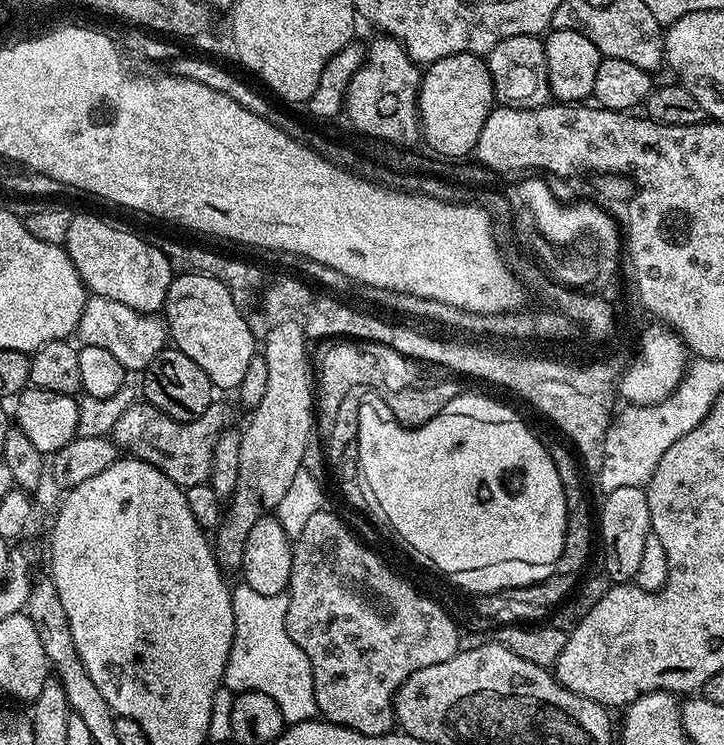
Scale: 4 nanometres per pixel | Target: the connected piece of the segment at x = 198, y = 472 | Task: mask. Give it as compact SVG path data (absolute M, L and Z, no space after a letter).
M137 402L131 404L122 418L114 422L110 438L121 450L129 448L137 460L144 460L150 466L162 470L170 482L183 489L205 483L212 473L214 446L218 438L224 435L228 424L228 408L220 402L213 402L196 420L175 420L158 410L153 404Z

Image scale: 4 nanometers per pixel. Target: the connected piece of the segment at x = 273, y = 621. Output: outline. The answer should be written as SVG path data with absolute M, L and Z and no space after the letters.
M287 595L261 596L256 603L260 604L235 601L234 638L224 667L223 687L233 694L261 692L274 698L278 710L282 710L285 725L317 719L310 658L306 658L294 638L286 634Z

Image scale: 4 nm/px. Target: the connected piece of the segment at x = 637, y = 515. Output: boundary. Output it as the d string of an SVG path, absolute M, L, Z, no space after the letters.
M625 486L607 493L603 499L604 505L598 508L598 540L604 543L603 571L613 585L627 584L635 581L646 538L652 535L648 493L643 487Z

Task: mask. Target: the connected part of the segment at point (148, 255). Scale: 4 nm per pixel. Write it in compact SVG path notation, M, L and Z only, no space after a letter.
M76 214L70 222L70 234L66 234L63 247L91 295L105 296L145 314L156 314L163 309L174 273L172 263L155 243L124 228L115 228L96 216Z

